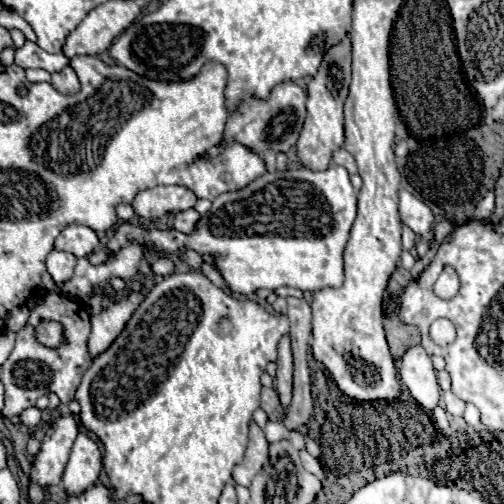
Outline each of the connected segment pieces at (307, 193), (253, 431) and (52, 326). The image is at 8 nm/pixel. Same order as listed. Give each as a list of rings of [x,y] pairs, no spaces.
[[[332,164],[324,172],[312,172],[300,168],[298,172],[302,174],[302,182],[288,182],[290,170],[282,172],[282,182],[276,182],[276,172],[266,172],[254,182],[250,182],[242,190],[226,192],[218,196],[212,202],[210,212],[206,212],[200,218],[200,224],[196,226],[196,232],[190,236],[184,236],[182,232],[176,230],[142,230],[132,224],[122,224],[116,234],[110,238],[106,248],[110,254],[126,246],[128,242],[136,240],[140,244],[150,244],[154,252],[180,252],[182,248],[194,248],[200,252],[206,260],[214,260],[216,268],[228,282],[230,290],[236,294],[250,296],[258,288],[268,288],[276,290],[280,286],[294,286],[304,292],[316,292],[322,288],[340,288],[344,284],[344,262],[342,254],[350,236],[350,228],[356,218],[356,192],[348,180],[348,172],[342,166]]]
[[[252,422],[250,424],[250,442],[244,454],[244,460],[234,466],[234,482],[240,486],[250,486],[252,478],[262,470],[262,466],[268,462],[268,442],[264,438],[264,432]]]
[[[42,320],[36,328],[34,328],[34,336],[40,344],[48,346],[48,348],[57,348],[63,343],[64,329],[58,322],[48,322]]]

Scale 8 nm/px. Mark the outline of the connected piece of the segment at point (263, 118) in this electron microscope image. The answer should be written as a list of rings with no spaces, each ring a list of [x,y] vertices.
[[[288,80],[282,84],[276,84],[270,96],[264,100],[256,100],[256,98],[242,100],[228,118],[224,138],[238,140],[240,144],[252,148],[258,154],[262,154],[268,148],[276,152],[288,152],[300,136],[304,118],[306,118],[306,90],[300,84]]]

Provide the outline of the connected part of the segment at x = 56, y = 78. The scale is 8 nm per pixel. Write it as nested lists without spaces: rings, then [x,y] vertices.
[[[66,66],[64,70],[52,74],[52,86],[58,92],[62,92],[62,94],[72,94],[72,92],[78,92],[80,90],[78,76],[76,76],[76,72],[70,66]]]

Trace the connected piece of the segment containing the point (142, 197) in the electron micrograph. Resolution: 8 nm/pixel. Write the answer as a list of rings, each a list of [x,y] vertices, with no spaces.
[[[154,186],[140,190],[132,200],[134,214],[146,220],[158,220],[168,212],[182,212],[196,204],[196,196],[184,186]]]

